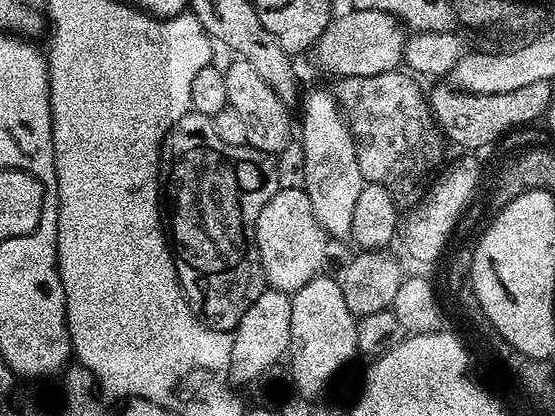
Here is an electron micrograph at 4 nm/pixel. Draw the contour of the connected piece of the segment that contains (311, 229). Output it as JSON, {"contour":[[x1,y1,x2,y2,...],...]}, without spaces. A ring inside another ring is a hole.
{"contour":[[296,188,296,190,280,189,266,204,266,208,262,208,256,225,256,247,260,253,260,263,264,269,265,283,271,289,280,290,289,296,295,294,298,288,305,286,308,281,317,277,323,271,320,269,323,268,324,257,328,254,327,241,329,242,329,239,326,237,324,227,314,216,314,208,310,204,308,193,302,188]]}

